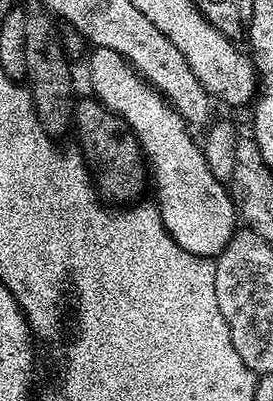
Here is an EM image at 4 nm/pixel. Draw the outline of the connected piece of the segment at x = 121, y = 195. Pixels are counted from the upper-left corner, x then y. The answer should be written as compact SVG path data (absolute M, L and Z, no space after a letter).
M95 99L79 100L72 110L72 125L78 129L80 152L92 170L98 196L106 203L134 203L148 187L147 160L125 122Z

